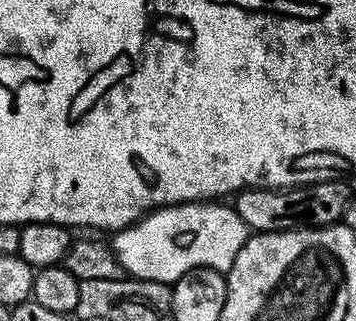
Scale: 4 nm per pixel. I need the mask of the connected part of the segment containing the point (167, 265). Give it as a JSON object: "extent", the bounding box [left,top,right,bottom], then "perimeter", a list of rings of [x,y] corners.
{"extent":[112,200,252,284],"perimeter":[[[218,200],[182,202],[179,206],[152,210],[146,217],[125,226],[113,235],[112,245],[114,255],[129,277],[172,284],[199,266],[223,272],[230,270],[240,248],[244,248],[251,234],[252,231],[244,224],[244,220],[240,220],[233,205]]]}

